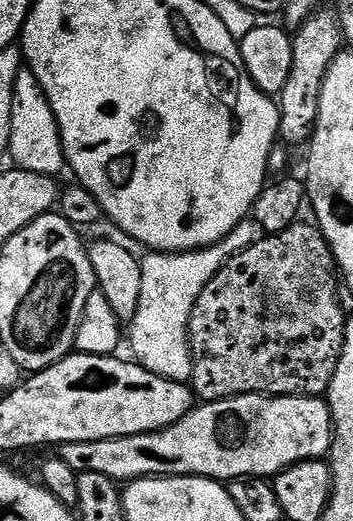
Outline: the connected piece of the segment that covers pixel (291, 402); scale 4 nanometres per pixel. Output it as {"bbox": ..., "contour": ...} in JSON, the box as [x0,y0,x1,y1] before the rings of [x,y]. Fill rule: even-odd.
{"bbox":[59,393,332,483],"contour":[[[241,393],[238,397],[198,404],[166,429],[156,429],[153,433],[95,439],[87,443],[63,443],[59,447],[59,455],[76,474],[107,475],[118,483],[136,481],[139,477],[210,477],[212,481],[228,483],[238,479],[272,479],[300,461],[324,458],[329,451],[332,433],[329,407],[321,397],[271,397],[260,393]]]}

